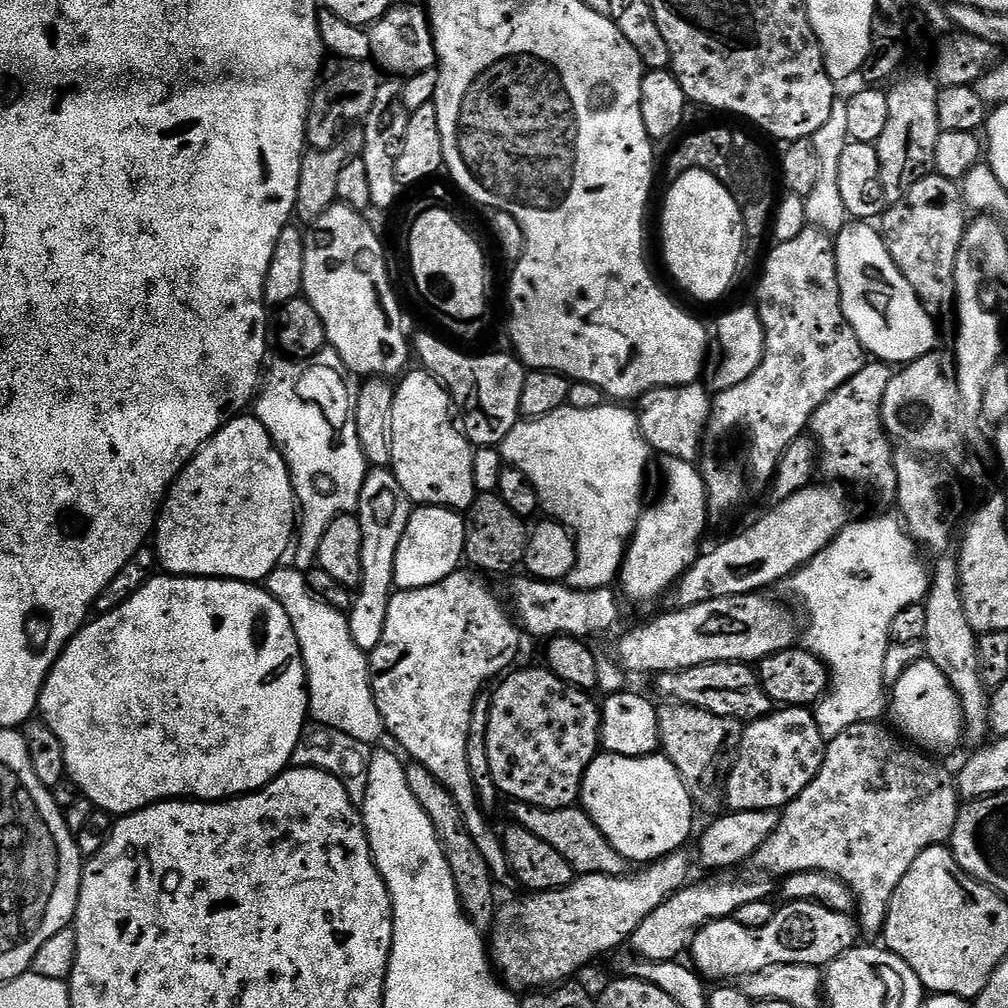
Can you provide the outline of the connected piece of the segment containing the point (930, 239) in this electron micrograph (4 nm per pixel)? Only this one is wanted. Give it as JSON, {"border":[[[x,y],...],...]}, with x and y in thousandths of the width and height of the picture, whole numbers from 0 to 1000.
{"border":[[[922,173],[907,181],[897,195],[878,209],[871,222],[877,243],[883,248],[883,256],[887,256],[891,268],[895,268],[899,280],[903,280],[907,292],[911,292],[917,301],[917,307],[926,315],[932,314],[932,310],[948,297],[948,257],[958,225],[956,210],[958,211],[958,203],[953,184],[932,173]]]}

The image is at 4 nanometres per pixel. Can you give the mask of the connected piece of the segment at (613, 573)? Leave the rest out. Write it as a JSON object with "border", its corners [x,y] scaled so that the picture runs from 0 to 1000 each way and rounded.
{"border":[[[599,399],[594,405],[587,406],[573,406],[568,403],[561,403],[541,413],[517,416],[516,420],[510,423],[510,427],[506,427],[506,431],[502,431],[500,438],[494,441],[494,447],[497,453],[507,463],[518,466],[518,470],[522,470],[522,474],[526,474],[526,478],[530,478],[530,486],[536,495],[537,505],[547,515],[555,516],[557,520],[562,521],[563,524],[566,524],[567,530],[571,534],[571,561],[567,568],[563,571],[563,578],[568,583],[576,585],[602,583],[608,578],[606,575],[610,576],[614,572],[615,565],[619,562],[619,552],[622,551],[626,534],[631,529],[631,519],[635,516],[635,509],[637,507],[635,495],[639,492],[639,471],[643,468],[645,445],[640,437],[639,430],[636,428],[632,410],[630,408],[626,409],[623,405],[626,404],[612,403],[607,399]]]}

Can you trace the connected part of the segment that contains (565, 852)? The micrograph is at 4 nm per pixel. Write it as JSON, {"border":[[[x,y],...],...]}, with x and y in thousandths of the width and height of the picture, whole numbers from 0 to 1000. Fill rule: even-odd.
{"border":[[[515,796],[509,797],[507,801],[508,810],[512,813],[509,814],[515,820],[526,823],[526,827],[538,831],[542,839],[550,839],[550,843],[554,843],[554,847],[558,847],[558,851],[565,855],[568,866],[577,869],[585,867],[617,869],[624,864],[625,854],[615,849],[613,843],[599,830],[597,823],[593,823],[593,819],[583,811],[578,801],[535,802],[529,798]]]}

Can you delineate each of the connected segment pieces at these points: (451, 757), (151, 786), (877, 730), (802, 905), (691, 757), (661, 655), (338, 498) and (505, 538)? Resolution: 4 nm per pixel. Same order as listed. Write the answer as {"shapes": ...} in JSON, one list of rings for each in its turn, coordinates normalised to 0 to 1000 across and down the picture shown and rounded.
{"shapes":[[[[460,565],[446,568],[431,581],[402,583],[390,590],[383,605],[379,637],[375,637],[375,641],[368,647],[365,660],[369,670],[371,696],[375,700],[375,708],[379,708],[381,713],[384,729],[389,729],[409,749],[408,753],[412,757],[427,764],[433,775],[442,780],[454,804],[458,804],[458,812],[462,812],[462,823],[466,823],[470,839],[474,840],[484,862],[488,864],[489,874],[496,879],[503,873],[507,874],[509,867],[504,860],[497,828],[484,818],[484,813],[480,811],[481,803],[472,787],[462,744],[466,728],[466,708],[472,691],[481,684],[479,681],[483,675],[491,676],[511,660],[508,658],[516,647],[518,627],[510,618],[509,612],[505,611],[496,607],[496,599],[488,592],[487,585],[478,576],[463,571]]],[[[155,569],[128,595],[121,597],[121,601],[94,613],[84,618],[56,654],[40,687],[38,702],[50,724],[58,728],[58,736],[62,736],[67,761],[66,773],[73,775],[79,783],[79,789],[84,790],[98,805],[100,802],[103,806],[112,806],[112,811],[118,812],[161,794],[193,792],[213,796],[245,790],[248,786],[263,782],[271,772],[289,759],[292,740],[296,740],[298,729],[308,710],[306,672],[302,666],[302,655],[298,652],[292,621],[288,621],[288,612],[267,589],[265,582],[245,575]]],[[[873,716],[848,718],[843,724],[835,724],[831,732],[820,735],[815,764],[812,764],[808,776],[792,792],[777,802],[768,827],[760,831],[749,848],[758,860],[755,862],[770,871],[800,863],[822,865],[831,870],[849,888],[852,920],[869,927],[876,926],[883,891],[899,863],[907,859],[907,851],[923,839],[939,838],[943,834],[954,801],[945,767],[943,770],[938,763],[932,762],[925,755],[928,753],[902,740],[888,725],[880,726],[875,719]]],[[[788,893],[777,899],[767,904],[760,919],[751,921],[736,919],[728,911],[703,913],[687,933],[685,948],[690,951],[689,959],[699,969],[722,974],[725,968],[737,970],[773,956],[820,958],[835,945],[850,939],[851,917],[842,906],[828,905],[806,893]]],[[[659,700],[654,703],[655,708],[655,742],[657,743],[658,749],[662,750],[665,756],[669,756],[669,760],[673,764],[673,768],[677,772],[677,776],[683,781],[683,787],[687,789],[688,799],[691,803],[699,802],[700,805],[709,807],[711,803],[710,801],[713,798],[716,798],[716,790],[712,785],[712,778],[710,782],[710,753],[713,752],[714,749],[717,748],[718,742],[722,742],[731,737],[732,734],[732,718],[731,715],[724,713],[723,710],[713,710],[712,708],[708,708],[707,706],[701,706],[700,704],[696,704],[695,702],[684,702],[682,700]]],[[[761,590],[717,591],[706,593],[684,603],[666,605],[660,611],[623,627],[615,635],[613,655],[624,668],[627,667],[676,667],[678,663],[688,663],[693,659],[707,659],[713,655],[733,655],[735,657],[753,657],[764,649],[775,647],[777,643],[787,642],[786,611],[774,599],[761,595]]],[[[274,357],[267,369],[265,366],[252,397],[254,416],[264,423],[290,470],[298,509],[296,535],[288,560],[303,569],[314,563],[313,551],[319,542],[319,530],[323,530],[327,518],[356,505],[361,474],[367,467],[357,445],[355,427],[349,422],[351,389],[341,378],[342,370],[333,365],[325,361]]],[[[491,487],[476,488],[460,512],[463,559],[480,567],[504,567],[511,560],[512,563],[519,561],[526,527],[525,521],[520,520],[523,520],[521,513],[510,510],[510,506],[506,506],[506,502],[502,502]]]]}

